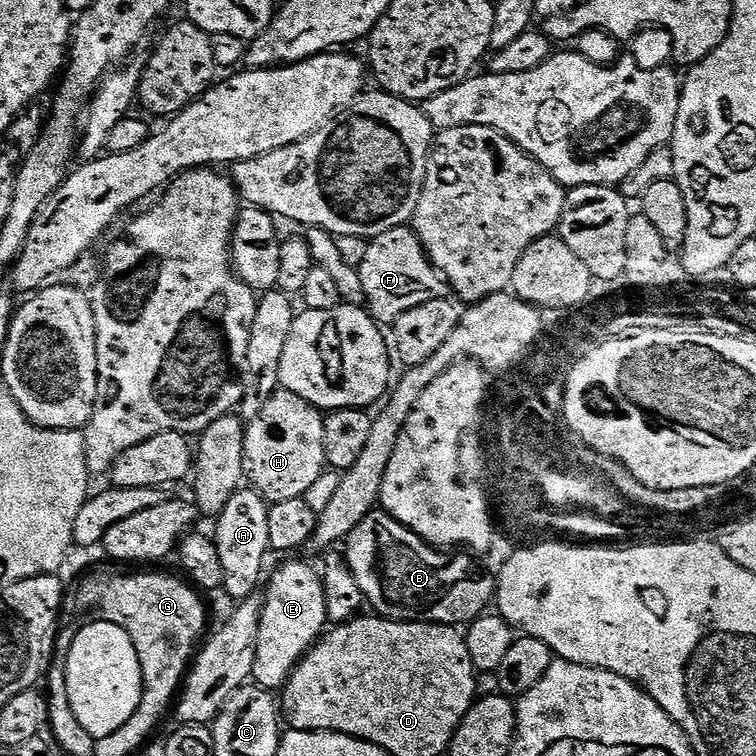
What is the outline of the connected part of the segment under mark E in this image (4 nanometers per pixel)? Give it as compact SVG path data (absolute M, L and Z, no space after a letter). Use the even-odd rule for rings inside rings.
M300 560L284 564L272 576L268 592L263 593L264 609L260 615L258 650L254 658L251 679L261 688L283 689L292 677L292 671L313 648L317 640L325 635L329 627L326 610L324 582L319 571ZM325 627L325 628L324 628Z

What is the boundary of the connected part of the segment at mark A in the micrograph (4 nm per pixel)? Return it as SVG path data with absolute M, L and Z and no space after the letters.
M241 487L226 503L225 509L215 521L214 539L218 558L222 558L222 574L224 575L223 591L233 596L233 601L239 602L253 595L260 584L260 575L264 572L264 559L270 556L268 539L269 501L251 487Z

